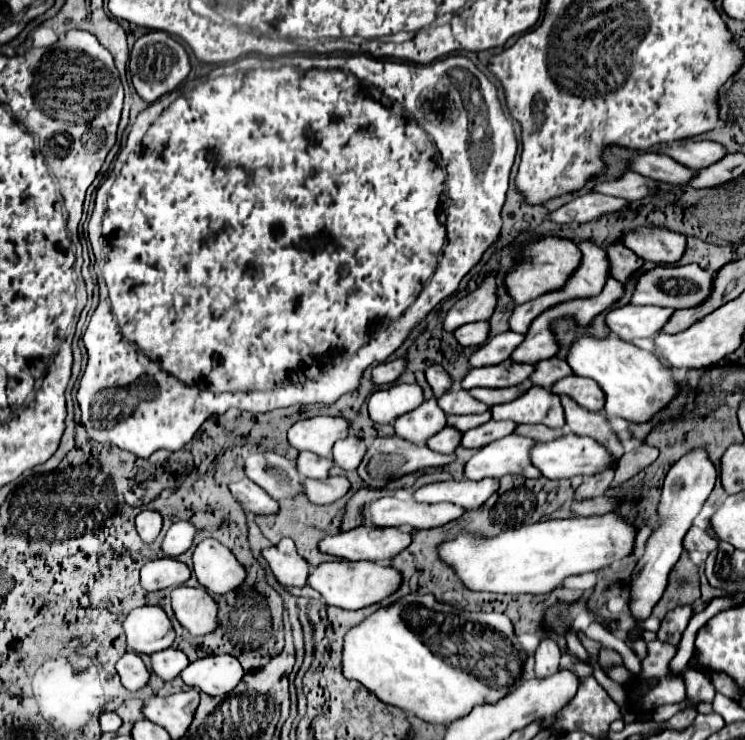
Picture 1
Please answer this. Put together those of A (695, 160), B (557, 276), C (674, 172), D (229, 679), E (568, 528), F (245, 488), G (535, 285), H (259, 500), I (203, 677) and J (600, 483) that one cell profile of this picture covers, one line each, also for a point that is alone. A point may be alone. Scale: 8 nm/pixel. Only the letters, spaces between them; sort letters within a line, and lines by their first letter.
A
B G
C
D I
E
F H
J

